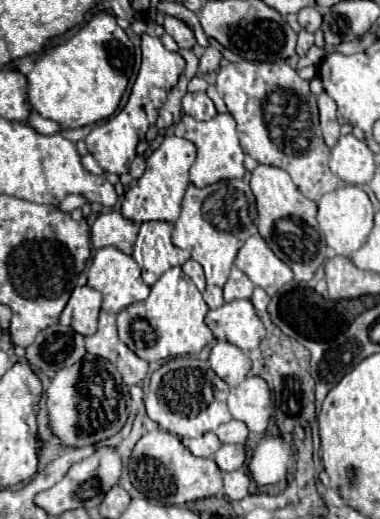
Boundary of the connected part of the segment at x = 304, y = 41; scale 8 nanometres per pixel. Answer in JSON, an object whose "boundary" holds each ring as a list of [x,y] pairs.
{"boundary":[[[301,30],[299,32],[299,40],[297,40],[297,54],[305,56],[311,46],[313,46],[313,34],[307,32],[307,30]]]}

